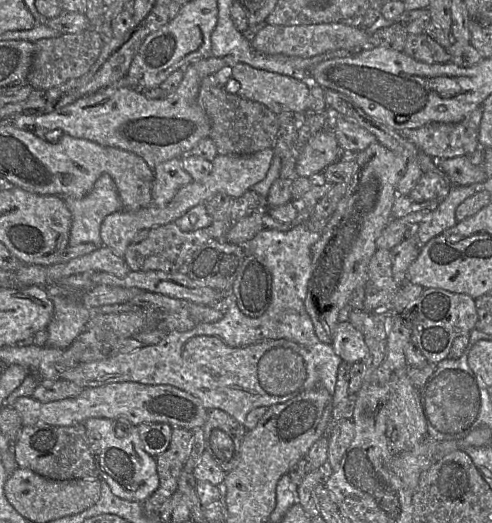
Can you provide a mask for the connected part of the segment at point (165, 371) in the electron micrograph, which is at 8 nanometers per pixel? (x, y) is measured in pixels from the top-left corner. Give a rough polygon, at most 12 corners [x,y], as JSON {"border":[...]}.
{"border":[[305,223],[244,245],[272,276],[261,316],[227,293],[221,320],[79,363],[84,389],[171,385],[241,425],[342,359],[305,308]]}

